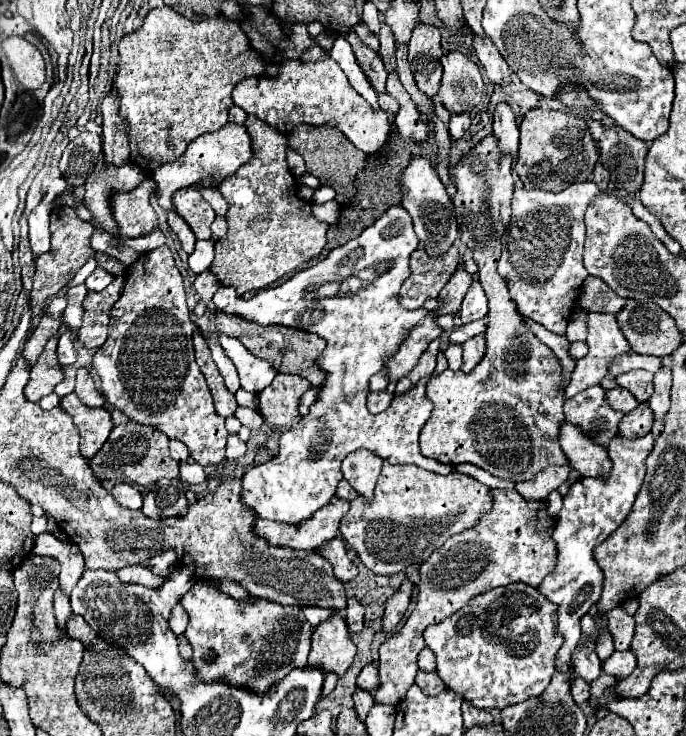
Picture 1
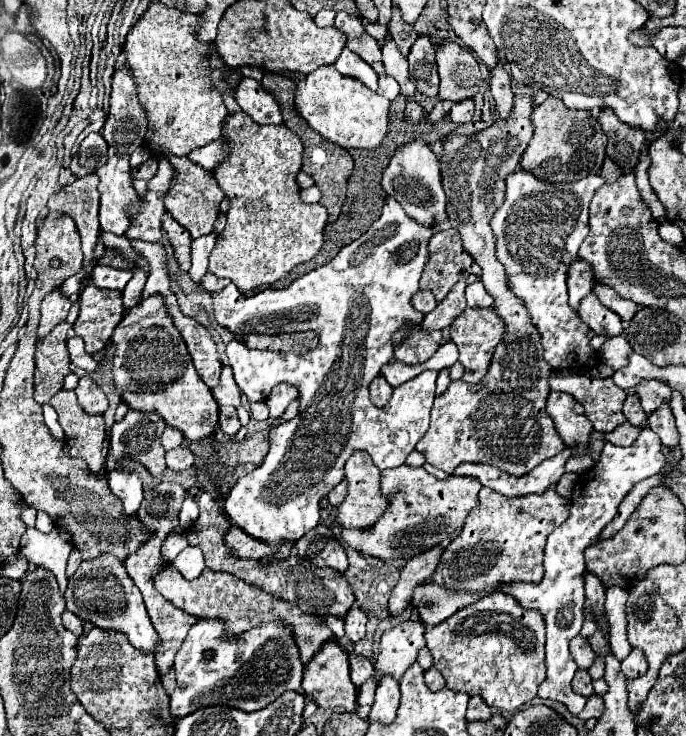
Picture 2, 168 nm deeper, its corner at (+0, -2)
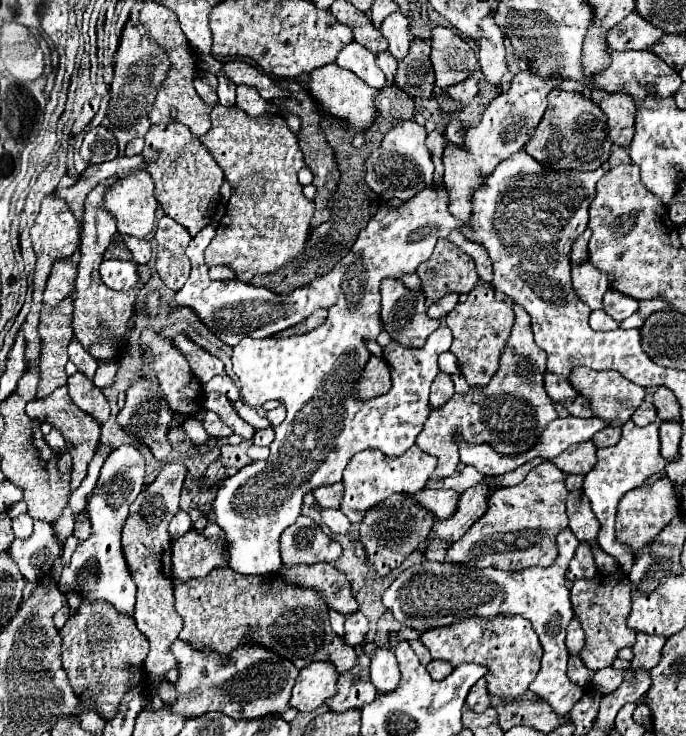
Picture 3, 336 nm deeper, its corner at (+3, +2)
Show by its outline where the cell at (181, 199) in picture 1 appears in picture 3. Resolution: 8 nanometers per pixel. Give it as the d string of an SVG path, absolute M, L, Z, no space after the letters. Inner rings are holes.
M181 123L169 125L151 125L145 135L145 149L141 153L147 161L147 171L155 183L155 199L163 207L165 215L181 223L191 237L195 237L205 225L209 225L211 217L221 203L219 187L223 183L223 171L203 147L203 143L189 133L189 129Z

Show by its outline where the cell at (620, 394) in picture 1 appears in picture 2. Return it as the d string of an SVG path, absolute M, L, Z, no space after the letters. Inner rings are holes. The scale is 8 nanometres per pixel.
M628 395L626 397L626 401L624 401L624 415L636 427L642 427L648 421L648 415L644 413L644 409L640 405L638 395Z

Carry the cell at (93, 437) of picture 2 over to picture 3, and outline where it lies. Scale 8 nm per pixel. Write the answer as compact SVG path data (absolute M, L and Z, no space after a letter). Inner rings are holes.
M59 387L57 391L53 391L49 397L45 399L35 399L27 405L27 413L29 417L33 419L39 419L39 421L47 421L51 425L55 425L63 437L65 437L65 445L67 445L67 451L69 455L73 457L73 473L71 473L71 489L77 489L81 485L81 481L85 479L87 475L87 465L91 463L95 451L97 451L97 445L99 445L99 431L101 431L101 425L95 417L91 417L89 413L83 413L73 401L71 397L67 395L67 387Z

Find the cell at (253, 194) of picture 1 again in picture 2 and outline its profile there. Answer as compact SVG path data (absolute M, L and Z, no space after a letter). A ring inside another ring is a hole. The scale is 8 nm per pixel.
M246 113L226 115L222 123L222 139L228 145L228 157L214 169L216 181L222 185L222 191L230 197L230 211L226 229L218 235L216 245L210 253L208 271L216 277L230 279L242 293L272 285L274 281L288 275L296 265L316 257L322 247L322 231L326 225L326 209L320 203L304 203L300 199L300 187L296 183L296 175L302 167L302 143L300 137L290 131L286 125L256 125L252 117Z

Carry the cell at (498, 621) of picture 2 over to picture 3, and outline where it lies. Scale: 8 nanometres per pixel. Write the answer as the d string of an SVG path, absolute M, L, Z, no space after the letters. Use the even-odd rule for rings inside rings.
M467 617L459 623L425 631L421 635L421 641L431 651L433 659L447 661L453 667L469 661L485 665L485 681L489 695L495 695L505 701L515 701L525 695L531 681L539 673L543 655L537 633L523 617L493 617L493 621L485 621L483 617Z

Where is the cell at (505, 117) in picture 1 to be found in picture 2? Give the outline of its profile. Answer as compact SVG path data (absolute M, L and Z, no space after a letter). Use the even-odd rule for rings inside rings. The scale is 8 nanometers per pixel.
M498 61L494 69L490 69L490 93L498 107L498 117L508 117L512 109L512 91L510 91L510 73L504 69L504 65Z

